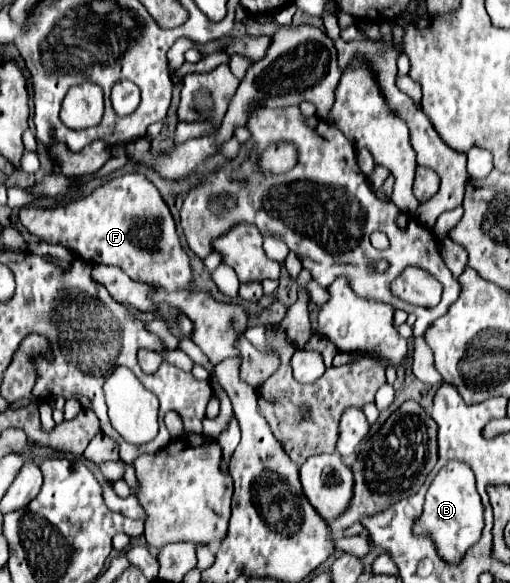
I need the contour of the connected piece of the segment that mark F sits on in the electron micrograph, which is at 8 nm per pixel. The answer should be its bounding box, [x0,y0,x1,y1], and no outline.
[20,173,192,291]

